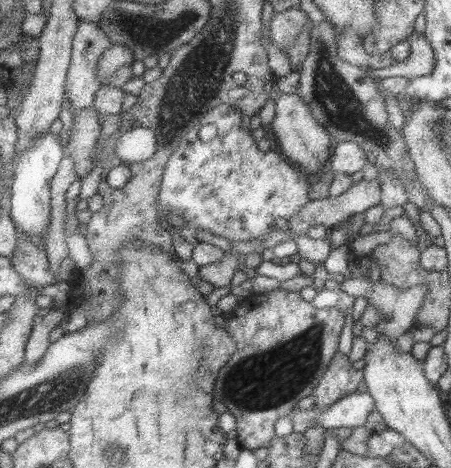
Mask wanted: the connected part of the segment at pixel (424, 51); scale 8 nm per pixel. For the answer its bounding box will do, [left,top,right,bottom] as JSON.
[364,31,434,80]

